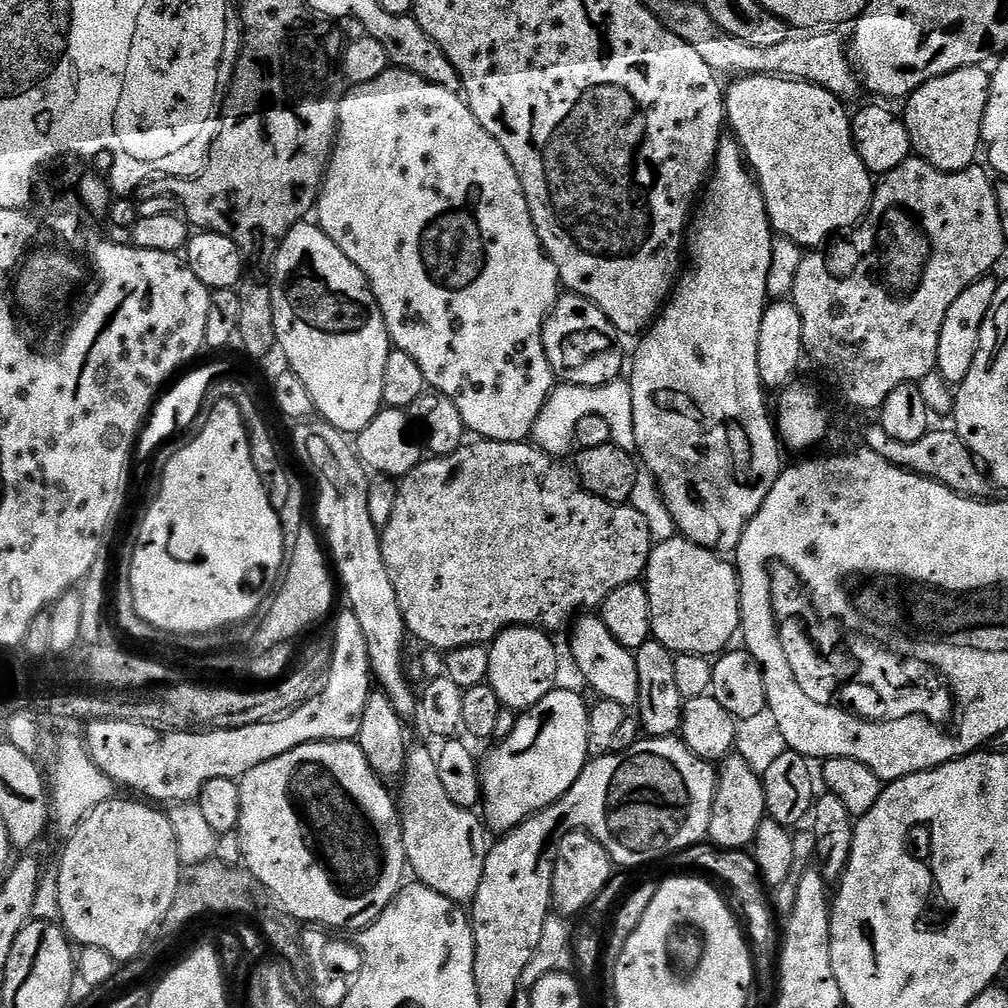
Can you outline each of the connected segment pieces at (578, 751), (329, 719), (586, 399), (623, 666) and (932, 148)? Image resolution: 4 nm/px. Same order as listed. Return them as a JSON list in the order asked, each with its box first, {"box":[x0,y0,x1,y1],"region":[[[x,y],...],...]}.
[{"box":[480,686,590,834],"region":[[[557,686],[553,688],[550,694],[546,694],[546,698],[542,698],[542,702],[538,702],[532,708],[521,711],[519,715],[517,715],[514,730],[510,730],[510,734],[499,741],[500,745],[498,745],[485,760],[484,757],[482,760],[482,767],[480,769],[480,795],[482,797],[482,809],[484,808],[482,816],[486,821],[487,827],[491,829],[491,831],[493,828],[493,830],[496,831],[496,834],[507,834],[511,828],[516,828],[521,821],[530,818],[536,812],[541,812],[546,806],[557,804],[566,794],[566,790],[570,790],[570,786],[574,786],[574,782],[578,782],[578,774],[582,774],[582,770],[587,766],[590,759],[588,755],[589,711],[589,705],[587,703],[584,705],[584,700],[578,693],[571,692],[570,689],[563,688],[563,686]]]},{"box":[82,610,373,806],"region":[[[344,610],[332,632],[328,670],[319,689],[309,700],[278,720],[230,730],[165,731],[162,734],[161,729],[149,723],[135,724],[133,720],[113,718],[91,721],[87,725],[88,733],[83,733],[82,739],[98,770],[108,775],[113,785],[125,784],[152,802],[165,800],[168,806],[186,804],[199,797],[206,782],[214,778],[239,781],[247,772],[254,770],[254,766],[262,766],[262,762],[270,762],[270,758],[278,758],[303,744],[327,740],[355,741],[373,686],[366,638],[351,611]]]},{"box":[531,378,636,458],"region":[[[624,378],[611,380],[610,383],[602,386],[557,383],[542,406],[542,414],[538,414],[538,418],[534,422],[531,439],[536,447],[546,454],[557,458],[571,457],[577,447],[575,431],[578,422],[581,422],[582,418],[589,418],[590,415],[598,415],[605,420],[606,425],[610,428],[611,443],[627,452],[636,452],[632,385]]]},{"box":[571,615,640,706],"region":[[[581,615],[571,625],[571,632],[572,660],[584,675],[585,682],[597,692],[595,695],[625,706],[635,705],[640,699],[635,655],[616,641],[599,615]]]},{"box":[902,66,992,172],"region":[[[984,66],[974,68],[959,68],[950,74],[942,74],[930,82],[923,84],[919,90],[907,97],[903,105],[902,119],[908,128],[908,133],[912,139],[912,146],[915,155],[933,164],[940,172],[964,172],[977,163],[976,155],[981,155],[982,122],[986,114],[986,106],[990,98],[992,89],[992,78],[989,69]]]}]

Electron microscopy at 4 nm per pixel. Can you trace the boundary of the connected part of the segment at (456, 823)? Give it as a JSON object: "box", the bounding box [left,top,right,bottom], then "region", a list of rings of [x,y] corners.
{"box":[398,747,486,902],"region":[[[409,747],[404,753],[404,770],[400,782],[400,796],[398,792],[398,811],[401,815],[400,829],[404,835],[404,854],[411,875],[413,872],[416,875],[413,877],[419,883],[438,890],[438,894],[442,894],[446,898],[457,902],[471,901],[472,897],[476,895],[478,882],[482,880],[486,855],[485,849],[483,847],[480,849],[476,845],[475,838],[472,837],[480,836],[486,832],[481,817],[475,811],[450,802],[438,775],[438,766],[433,749]]]}

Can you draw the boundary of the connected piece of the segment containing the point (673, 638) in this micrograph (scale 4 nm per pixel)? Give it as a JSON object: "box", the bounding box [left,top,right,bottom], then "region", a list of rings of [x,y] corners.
{"box":[646,534,740,658],"region":[[[677,534],[670,540],[661,540],[655,545],[648,559],[646,587],[650,598],[650,618],[652,619],[651,639],[666,646],[673,654],[689,652],[695,656],[716,658],[729,647],[732,639],[737,639],[740,626],[740,573],[728,564],[721,553],[698,546],[692,540],[685,540]]]}

